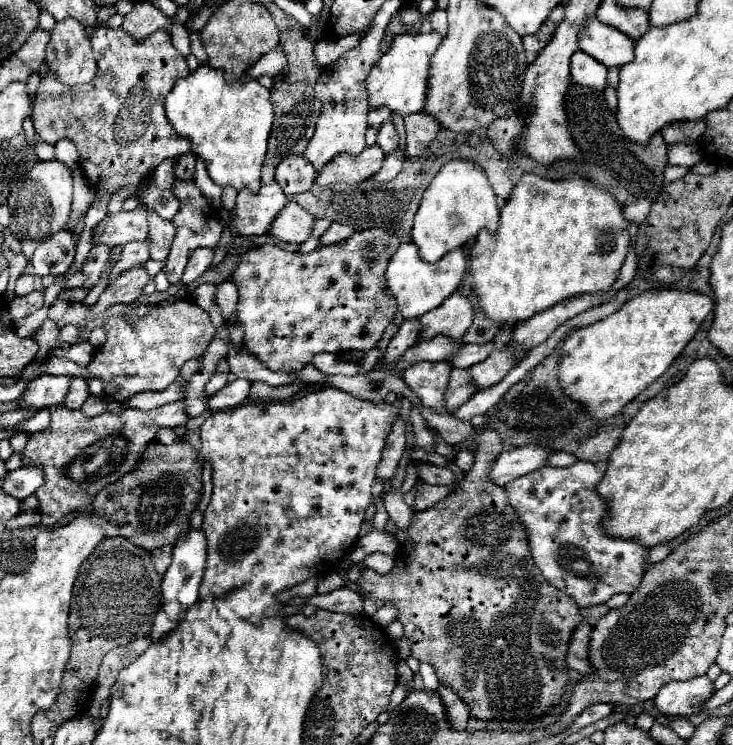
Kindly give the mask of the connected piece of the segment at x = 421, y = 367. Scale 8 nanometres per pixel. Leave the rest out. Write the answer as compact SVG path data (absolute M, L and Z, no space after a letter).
M420 361L418 365L410 365L410 369L404 371L406 385L414 391L414 395L420 399L420 405L426 409L432 409L434 413L454 413L448 411L444 405L444 393L450 379L452 367L446 361Z

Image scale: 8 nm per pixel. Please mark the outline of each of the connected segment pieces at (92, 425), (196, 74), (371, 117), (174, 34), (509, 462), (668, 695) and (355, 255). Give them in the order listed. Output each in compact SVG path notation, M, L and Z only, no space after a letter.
M182 401L150 411L126 409L120 415L106 413L98 417L86 417L82 411L66 409L64 405L54 409L52 425L32 433L24 449L24 465L40 465L46 475L44 487L36 491L42 525L52 527L64 515L88 507L100 489L134 469L136 459L144 453L148 441L154 439L158 427L180 427L186 425L186 421L186 405L182 405Z
M200 65L196 71L192 71L188 77L178 79L174 83L174 89L170 95L166 95L164 101L166 117L178 131L178 135L188 137L192 141L194 155L200 155L206 163L208 175L214 183L220 187L232 185L234 189L250 187L252 191L260 189L260 167L266 157L266 143L270 135L270 127L274 123L274 109L270 101L270 91L262 87L256 79L244 81L242 77L236 81L226 81L220 69L212 69L210 65Z
M376 107L376 109L372 109L370 113L368 113L368 123L372 125L372 127L380 127L386 119L390 119L390 111L388 111L388 107Z
M182 23L172 25L170 29L170 37L172 37L172 45L186 57L190 53L190 39L188 39L188 29Z
M522 445L520 449L502 451L490 469L490 479L496 485L504 487L508 481L520 475L546 467L550 455L554 453L550 453L550 449L542 449L542 445Z
M702 675L688 681L672 681L670 685L664 685L654 697L654 703L666 715L690 717L702 711L702 705L710 701L714 691L714 683Z
M364 229L364 231L358 231L354 233L352 237L348 237L346 241L342 243L334 243L334 245L328 245L328 247L320 247L320 249L314 249L312 253L308 255L300 255L300 253L288 253L276 245L262 245L262 247L256 247L248 253L242 255L242 261L240 265L236 267L234 271L234 277L232 281L236 283L238 287L238 319L240 323L244 325L244 347L256 355L262 363L268 365L268 369L272 371L292 371L292 369L302 369L306 363L312 361L312 357L316 353L340 353L340 351L368 351L372 349L380 339L382 339L382 333L384 329L392 323L394 319L394 313L396 313L396 305L394 305L394 297L390 297L390 293L386 293L386 265L390 261L390 257L394 255L394 251L398 249L402 241L398 239L398 235L390 235L386 229Z

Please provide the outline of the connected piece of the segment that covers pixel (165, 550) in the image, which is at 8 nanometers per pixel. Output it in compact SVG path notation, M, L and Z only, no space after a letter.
M164 545L162 549L154 549L154 553L152 553L152 561L160 575L164 575L164 571L168 569L168 565L172 561L172 547L174 545Z

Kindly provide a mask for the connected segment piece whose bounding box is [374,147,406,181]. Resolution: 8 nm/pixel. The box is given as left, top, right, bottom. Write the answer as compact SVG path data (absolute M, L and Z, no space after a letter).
M400 147L394 149L394 153L386 155L384 165L382 165L382 169L374 175L374 179L376 179L376 181L388 181L388 179L394 179L394 177L402 171L404 159L406 159L406 153L402 153Z

